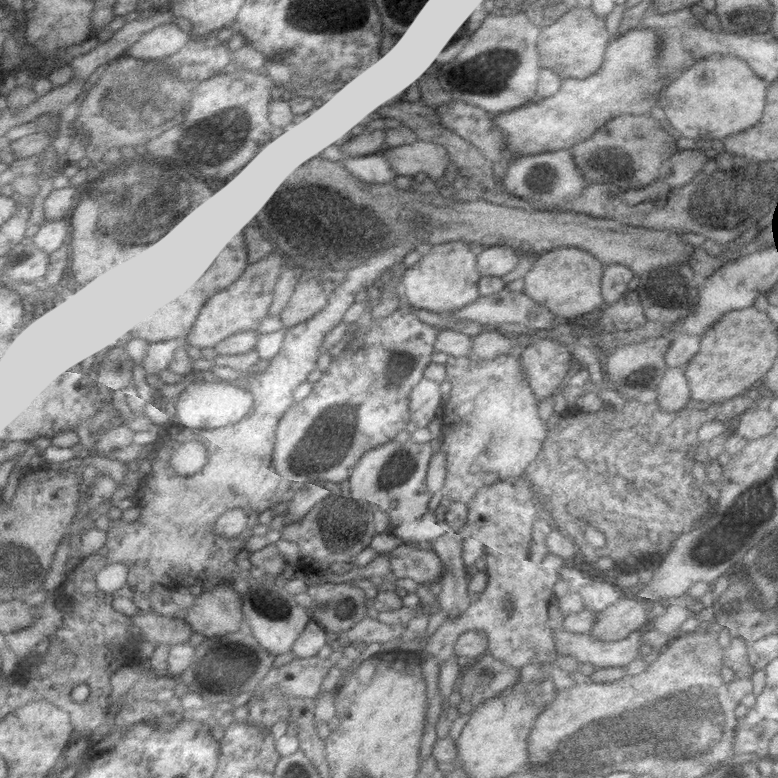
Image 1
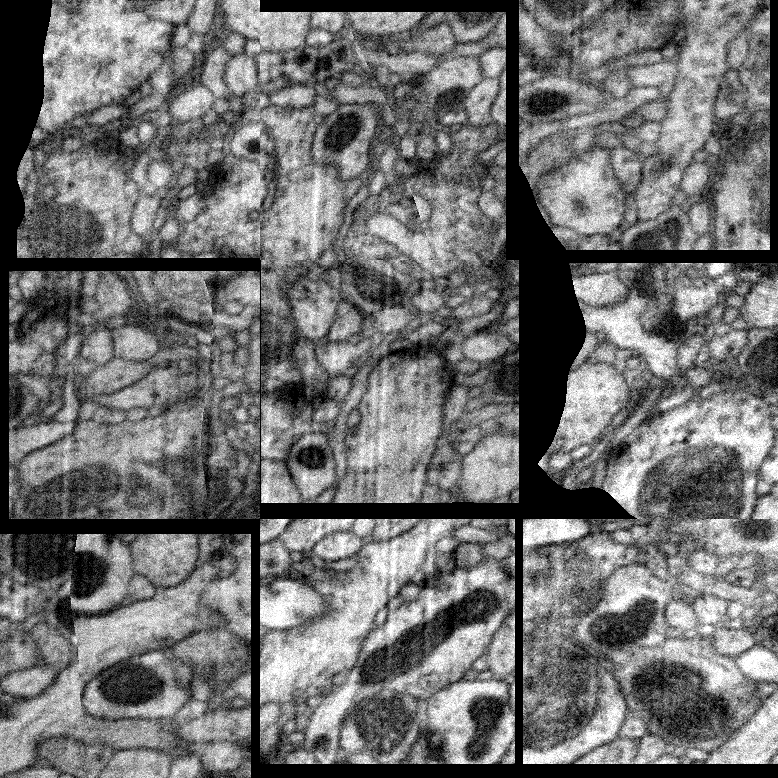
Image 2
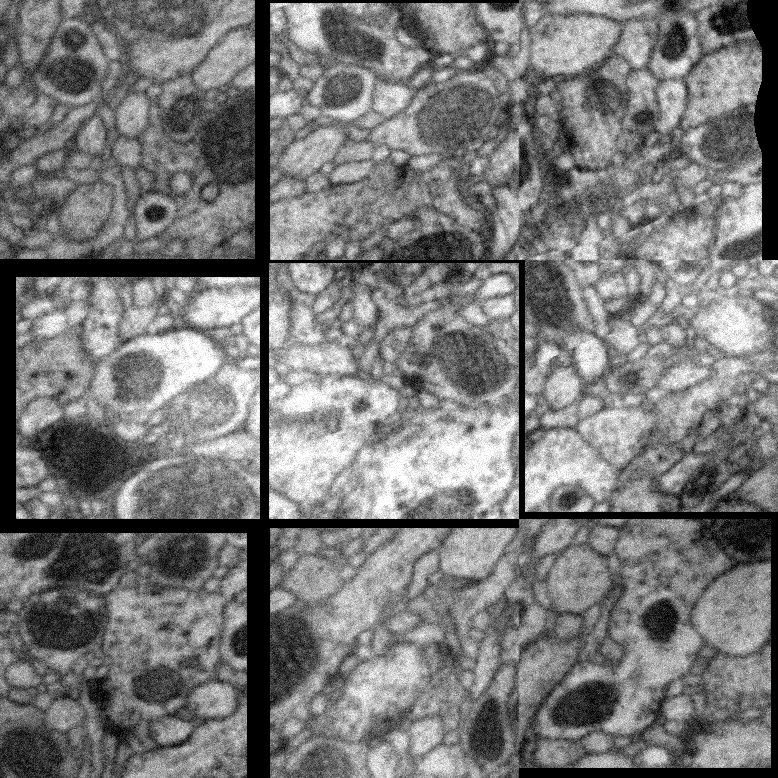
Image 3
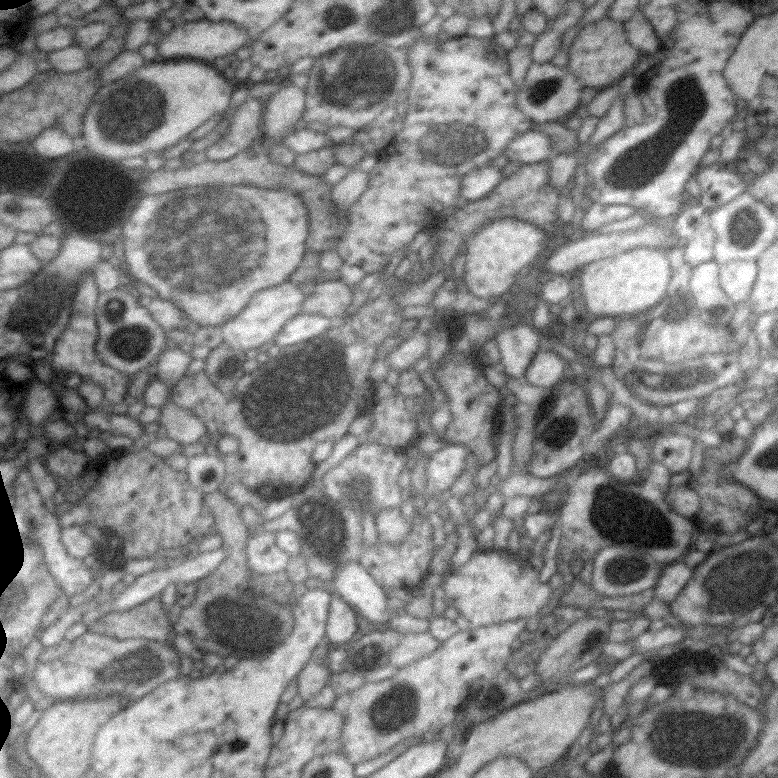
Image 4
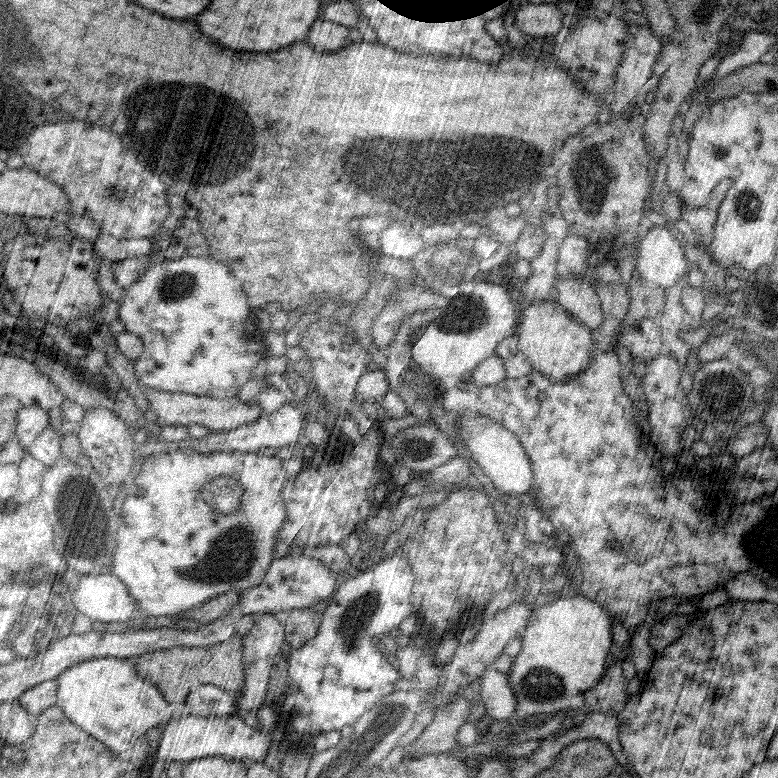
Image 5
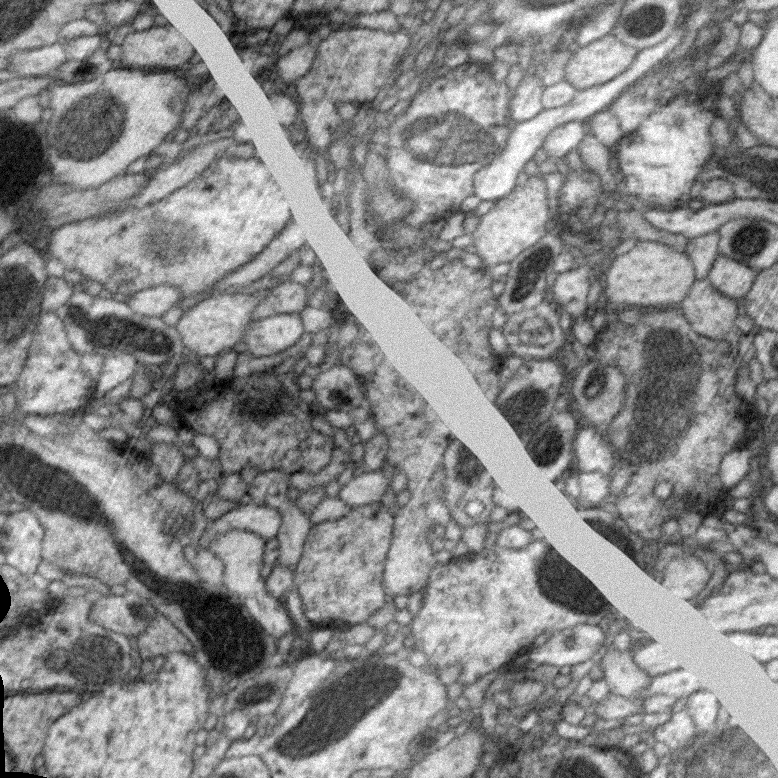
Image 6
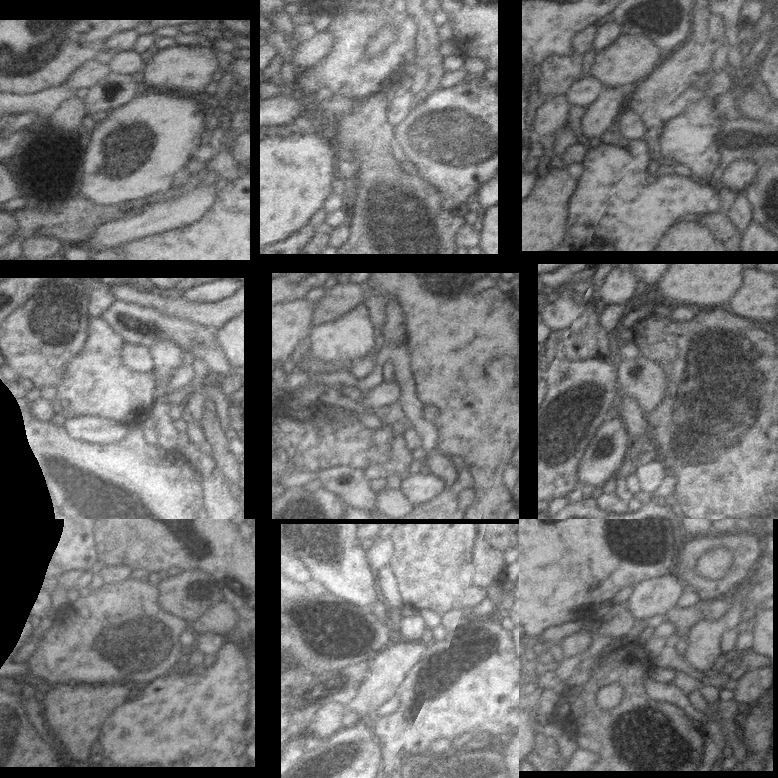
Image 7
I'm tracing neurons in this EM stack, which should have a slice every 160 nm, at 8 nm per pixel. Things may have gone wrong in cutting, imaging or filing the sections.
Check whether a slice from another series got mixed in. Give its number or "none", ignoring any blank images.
5

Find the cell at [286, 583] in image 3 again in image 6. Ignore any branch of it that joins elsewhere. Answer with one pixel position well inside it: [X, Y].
[290, 297]

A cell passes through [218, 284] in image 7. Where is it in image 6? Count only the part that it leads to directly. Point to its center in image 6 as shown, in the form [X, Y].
[155, 302]

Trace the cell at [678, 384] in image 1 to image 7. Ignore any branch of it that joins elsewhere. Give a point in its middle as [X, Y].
[756, 243]

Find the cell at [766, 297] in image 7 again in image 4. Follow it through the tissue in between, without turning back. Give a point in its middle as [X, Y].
[714, 307]

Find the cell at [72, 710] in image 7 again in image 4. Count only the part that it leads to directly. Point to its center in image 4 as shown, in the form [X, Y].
[62, 745]

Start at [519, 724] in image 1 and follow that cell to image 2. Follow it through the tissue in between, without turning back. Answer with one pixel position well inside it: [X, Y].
[501, 461]

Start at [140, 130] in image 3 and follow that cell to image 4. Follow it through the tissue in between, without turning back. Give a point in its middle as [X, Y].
[173, 363]

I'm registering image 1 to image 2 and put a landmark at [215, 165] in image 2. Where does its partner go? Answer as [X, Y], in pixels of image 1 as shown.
[143, 481]

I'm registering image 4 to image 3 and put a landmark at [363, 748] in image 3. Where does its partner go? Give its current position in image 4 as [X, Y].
[398, 473]

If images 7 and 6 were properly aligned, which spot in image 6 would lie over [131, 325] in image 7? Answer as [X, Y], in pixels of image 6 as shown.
[80, 324]

